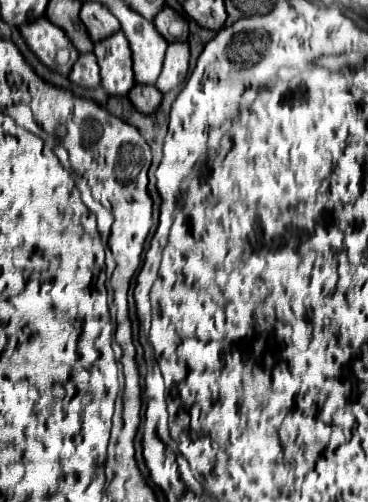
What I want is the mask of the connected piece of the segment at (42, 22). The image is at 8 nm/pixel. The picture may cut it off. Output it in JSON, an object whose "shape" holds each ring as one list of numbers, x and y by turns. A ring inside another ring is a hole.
{"shape":[[40,17,40,19,32,21,32,23,22,25,20,33,24,35,28,47,36,53,36,57,44,65,48,65,52,69,56,65,56,53,58,53,58,49,68,49,70,51,68,63,58,65,56,71,60,71,62,75,70,73,74,61,78,59,78,49,72,45,72,41,66,37,66,33,58,25,54,25,48,17]]}

